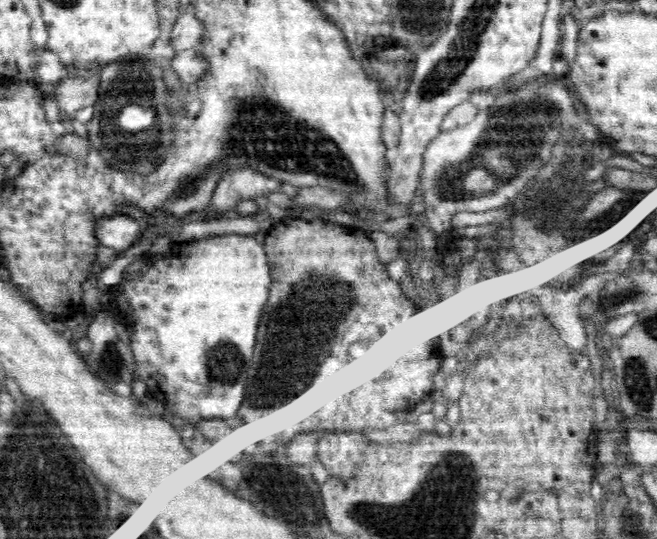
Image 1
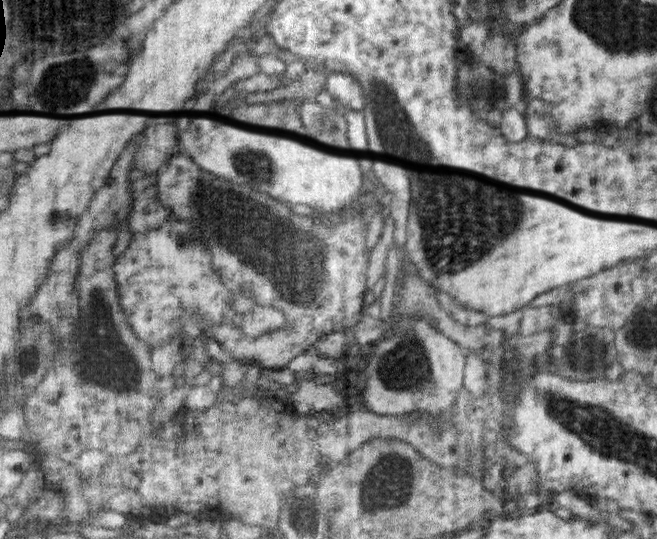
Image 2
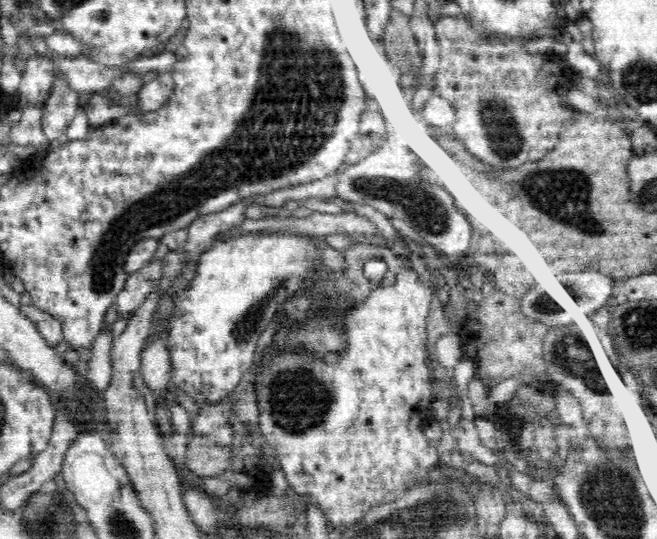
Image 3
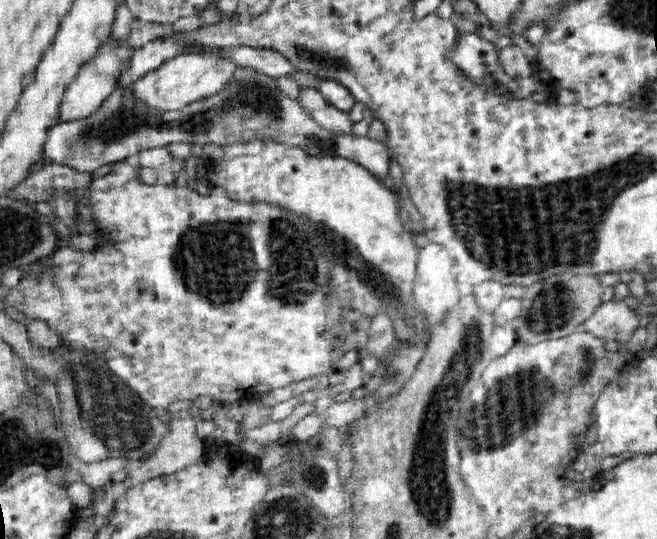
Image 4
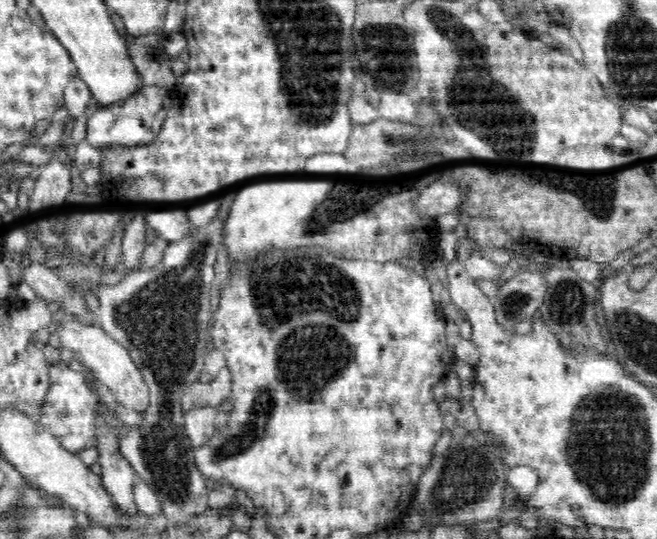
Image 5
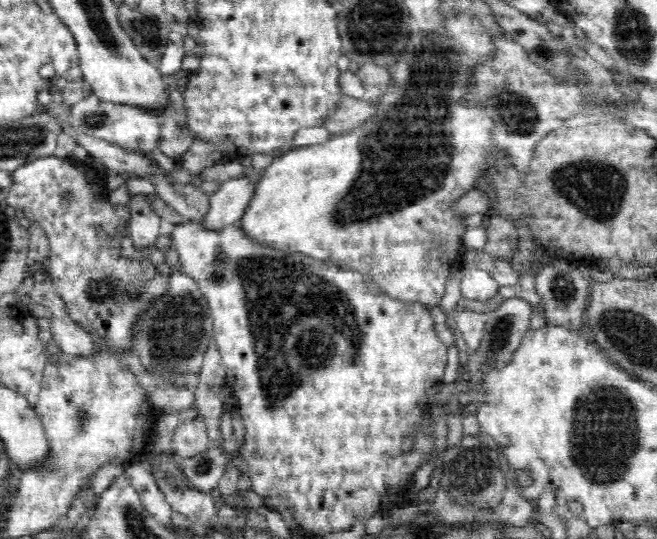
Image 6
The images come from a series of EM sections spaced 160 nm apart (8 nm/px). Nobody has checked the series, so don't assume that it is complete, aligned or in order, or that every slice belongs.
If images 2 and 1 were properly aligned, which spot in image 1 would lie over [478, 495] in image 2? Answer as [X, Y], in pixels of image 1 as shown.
[554, 113]

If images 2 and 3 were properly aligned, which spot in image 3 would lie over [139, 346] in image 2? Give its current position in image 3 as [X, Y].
[404, 466]

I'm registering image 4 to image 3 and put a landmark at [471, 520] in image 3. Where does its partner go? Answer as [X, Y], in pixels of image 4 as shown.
[99, 443]

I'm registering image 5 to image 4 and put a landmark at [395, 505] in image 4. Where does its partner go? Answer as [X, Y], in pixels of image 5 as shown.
[568, 214]

